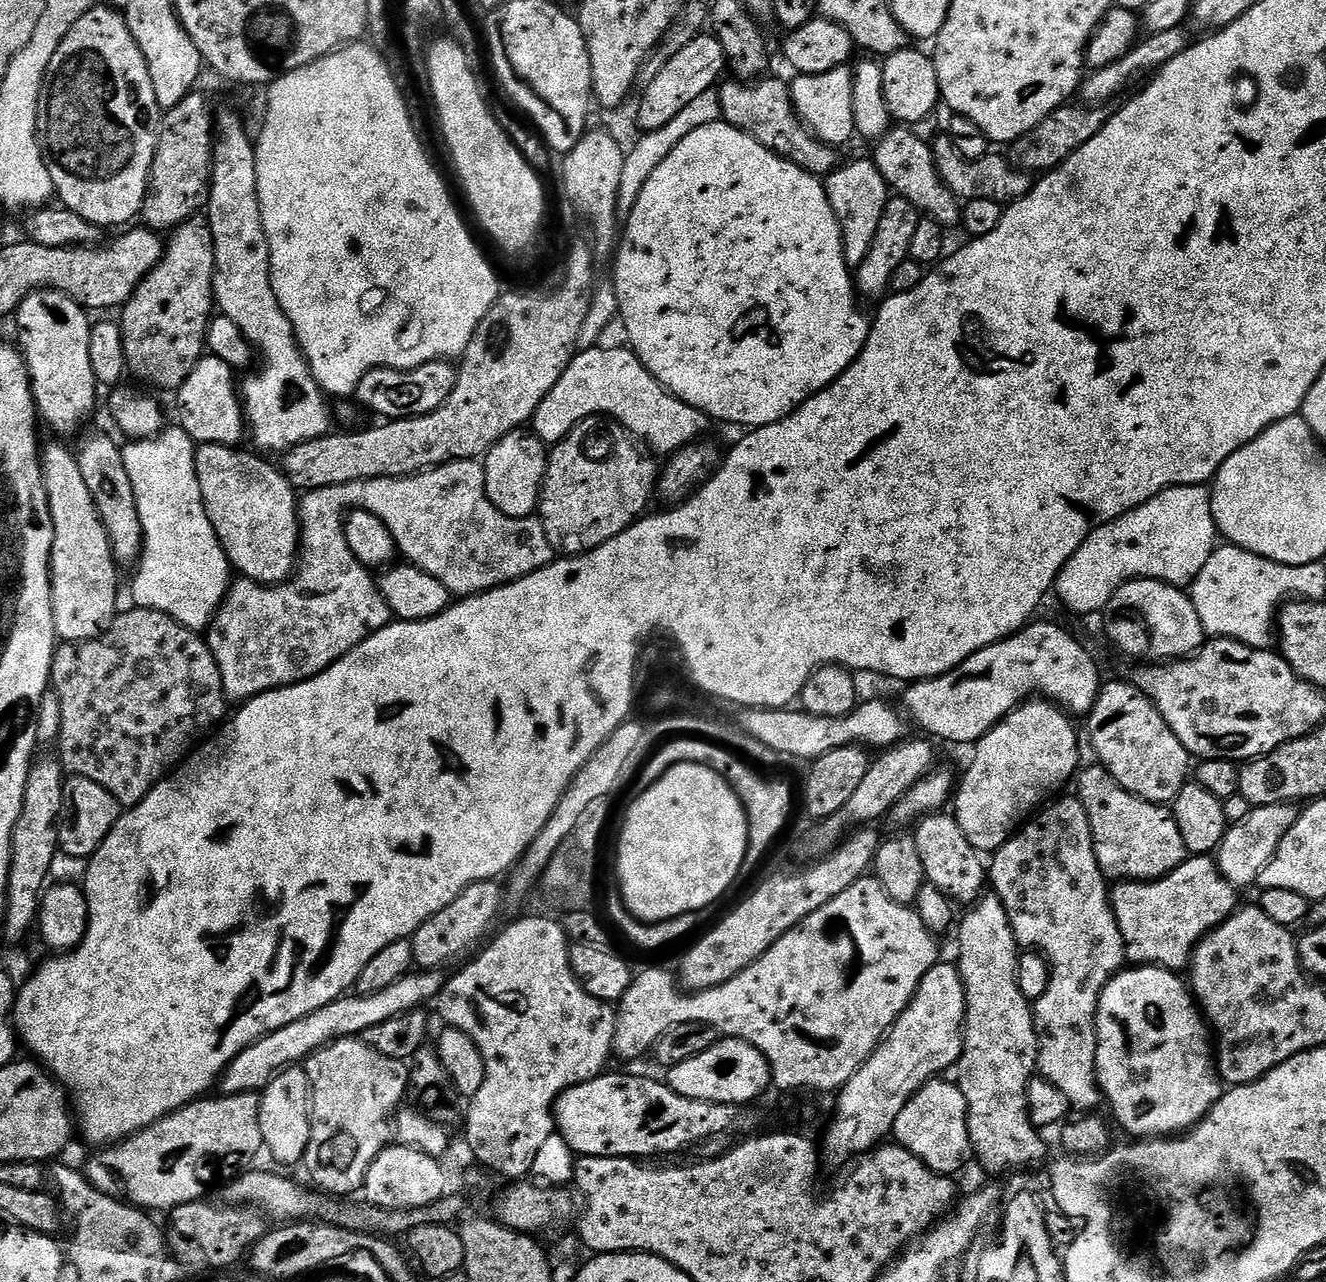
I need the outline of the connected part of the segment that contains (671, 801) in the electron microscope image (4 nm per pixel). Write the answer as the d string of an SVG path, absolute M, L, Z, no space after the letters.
M704 763L699 764L674 764L668 767L666 774L658 778L650 786L650 790L639 793L635 797L636 801L628 808L628 813L624 816L624 825L620 828L620 845L616 848L616 876L620 879L620 889L618 895L624 901L624 907L629 914L637 916L650 924L659 924L662 920L673 920L675 916L681 916L687 912L703 913L704 908L708 908L735 880L740 876L740 867L746 858L748 849L748 819L746 810L734 794L734 790L728 785L728 781L714 770L710 770Z

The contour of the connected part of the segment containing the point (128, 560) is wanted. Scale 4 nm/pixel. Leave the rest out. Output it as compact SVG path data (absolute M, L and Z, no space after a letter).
M87 432L79 437L80 445L74 448L78 470L82 470L82 479L94 498L100 521L108 531L117 565L135 565L144 551L144 531L138 518L138 502L134 502L134 486L130 486L130 474L126 474L123 447L119 443L116 445L104 432Z

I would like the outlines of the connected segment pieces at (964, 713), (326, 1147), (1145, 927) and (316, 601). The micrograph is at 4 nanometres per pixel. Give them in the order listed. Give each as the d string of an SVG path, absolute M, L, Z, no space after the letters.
M1036 624L1027 626L999 640L997 644L978 650L966 662L959 664L941 676L931 676L929 680L918 680L907 685L904 692L904 708L907 719L921 728L921 733L937 741L949 740L952 744L975 745L996 724L1002 723L1015 708L1037 696L1043 698L1069 714L1092 711L1096 699L1100 697L1102 679L1096 660L1060 624Z
M345 1038L313 1052L302 1067L312 1092L310 1142L303 1167L308 1167L311 1183L321 1193L336 1198L351 1197L351 1192L363 1189L370 1162L393 1139L390 1121L397 1115L404 1096L406 1100L410 1088L409 1065L398 1058L378 1054L363 1038Z
M1196 854L1179 864L1170 874L1160 880L1130 880L1120 882L1111 889L1110 899L1118 930L1122 930L1125 957L1136 966L1155 966L1169 970L1189 967L1192 951L1200 939L1214 930L1238 907L1238 889L1220 873L1215 859L1208 854Z
M479 459L451 460L448 463L439 464L423 472L417 472L414 476L370 478L369 480L359 480L358 482L346 482L342 486L319 488L313 492L305 491L298 500L298 511L300 513L300 555L294 575L285 580L283 584L259 584L253 580L245 580L243 578L233 579L228 593L224 595L224 601L220 604L220 609L212 617L212 622L206 629L206 639L210 650L214 654L214 662L218 662L218 670L222 674L224 694L229 701L247 702L253 700L256 696L262 695L263 692L272 692L276 688L285 688L291 684L297 684L303 680L314 678L322 670L326 670L331 666L338 658L342 658L350 650L354 650L354 646L358 646L366 638L370 638L375 632L385 628L393 619L392 611L388 609L388 604L384 601L384 595L380 593L377 581L375 579L372 581L373 573L365 568L363 564L360 564L358 558L354 558L354 554L346 542L344 520L342 517L353 508L361 508L370 514L374 514L374 518L382 518L382 522L386 522L390 534L394 534L394 542L396 543L399 555L401 557L404 556L403 559L407 563L421 568L426 574L430 574L434 578L438 578L438 582L442 582L442 586L446 586L446 590L456 598L476 596L479 592L488 592L491 588L508 584L512 580L520 580L524 576L530 575L531 572L537 572L538 569L545 568L554 559L552 547L546 538L544 523L539 518L533 518L532 516L510 518L506 514L499 512L492 505L490 498L486 494L484 465Z

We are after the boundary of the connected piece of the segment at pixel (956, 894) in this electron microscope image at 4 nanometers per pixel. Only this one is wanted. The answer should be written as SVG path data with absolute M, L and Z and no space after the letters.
M944 815L926 816L914 828L918 855L922 857L924 878L927 883L938 886L938 890L942 890L942 894L946 894L957 905L971 906L985 895L986 885L990 880L986 871L986 860L974 846L970 846L955 815Z

